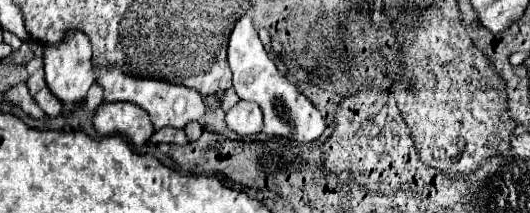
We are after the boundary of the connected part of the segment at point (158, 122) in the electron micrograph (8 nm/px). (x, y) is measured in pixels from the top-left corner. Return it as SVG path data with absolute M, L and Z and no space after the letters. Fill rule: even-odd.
M102 68L98 76L98 84L104 88L104 100L106 102L132 102L140 106L142 110L148 112L154 130L160 130L164 126L172 128L184 128L188 122L198 120L204 114L204 98L182 86L166 84L162 80L140 80L140 78L130 78L122 74L118 68Z

